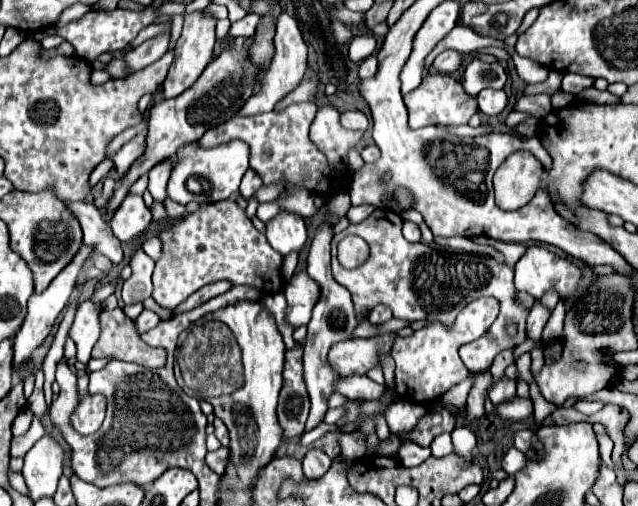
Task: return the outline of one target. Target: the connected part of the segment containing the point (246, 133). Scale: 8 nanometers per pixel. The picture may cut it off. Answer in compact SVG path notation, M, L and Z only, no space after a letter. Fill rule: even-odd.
M295 103L285 107L279 113L271 111L263 115L253 115L253 117L235 115L233 119L207 131L197 141L197 145L211 149L235 139L245 141L249 145L249 165L263 179L263 185L283 183L285 185L283 193L289 189L307 189L311 193L331 195L333 177L331 177L329 161L325 153L309 139L309 125L315 117L315 111L317 111L315 103Z

